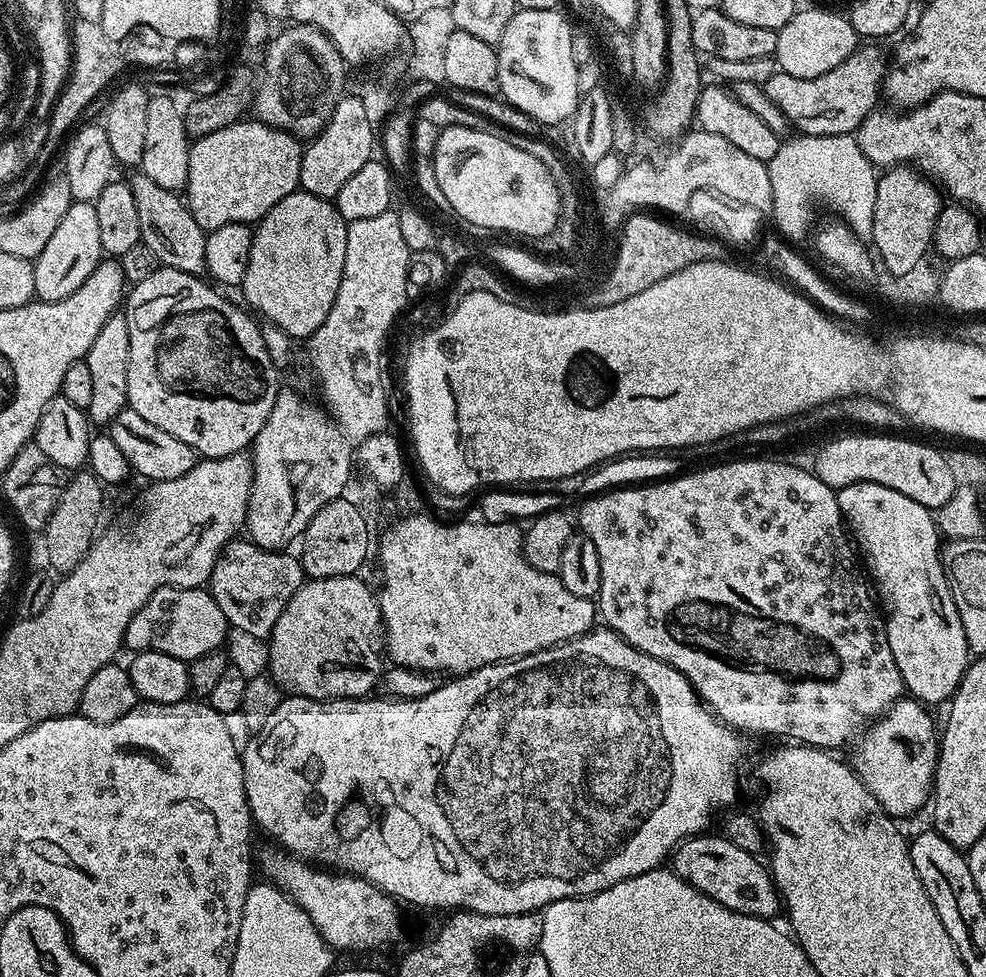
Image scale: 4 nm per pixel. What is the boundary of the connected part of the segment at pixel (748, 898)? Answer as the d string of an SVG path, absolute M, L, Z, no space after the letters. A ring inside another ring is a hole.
M701 834L685 839L671 853L671 871L702 894L714 898L722 906L738 914L761 918L775 917L776 908L778 912L778 893L771 871L765 865L763 868L753 853L742 850L742 846L734 846L734 842L730 842L722 834L708 835Z

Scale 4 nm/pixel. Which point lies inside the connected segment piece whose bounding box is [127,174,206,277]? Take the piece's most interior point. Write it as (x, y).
(166, 225)

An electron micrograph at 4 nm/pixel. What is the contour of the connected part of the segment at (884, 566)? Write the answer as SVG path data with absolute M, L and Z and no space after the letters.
M874 482L851 484L839 489L836 497L847 531L862 557L863 567L870 580L872 575L871 583L874 585L879 607L886 613L884 629L890 642L890 654L894 654L894 662L898 662L907 695L928 706L933 706L939 700L951 701L969 666L970 653L966 630L962 626L958 606L954 606L954 598L944 573L944 563L940 560L942 536L936 527L933 513L926 506L914 502L914 498L906 498L906 494L890 490L890 486L878 486Z

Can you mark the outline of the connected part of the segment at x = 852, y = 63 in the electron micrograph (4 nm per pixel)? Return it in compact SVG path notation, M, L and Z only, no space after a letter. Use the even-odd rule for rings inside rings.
M868 42L857 47L834 70L826 70L818 78L794 78L794 74L776 70L768 81L763 81L766 94L774 105L782 110L789 125L797 133L806 136L830 136L855 133L861 122L877 107L876 99L881 99L882 85L886 79L884 52Z

